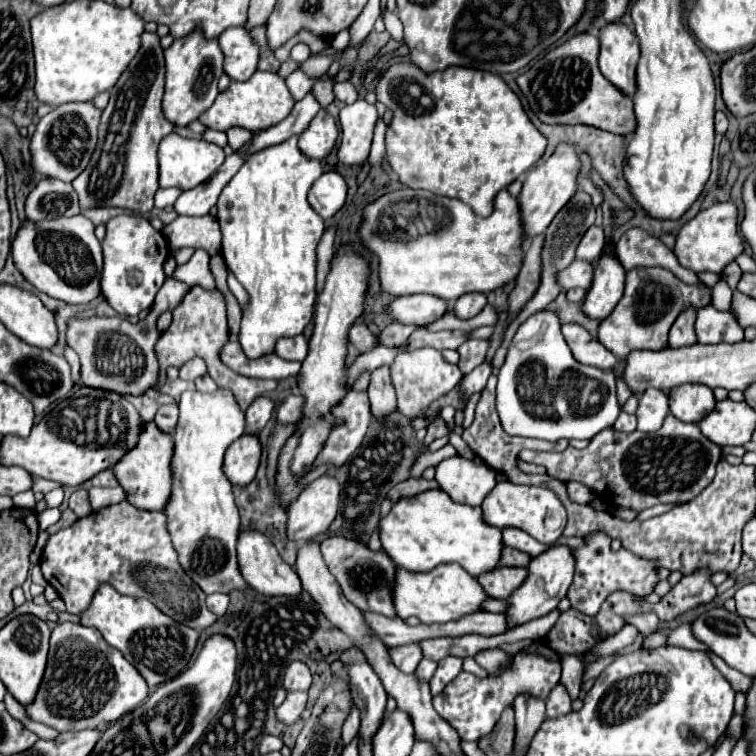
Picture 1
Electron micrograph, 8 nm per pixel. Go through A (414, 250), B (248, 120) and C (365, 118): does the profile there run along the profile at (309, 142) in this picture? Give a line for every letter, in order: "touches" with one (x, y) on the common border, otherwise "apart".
A: apart
B: apart
C: touches (338, 136)

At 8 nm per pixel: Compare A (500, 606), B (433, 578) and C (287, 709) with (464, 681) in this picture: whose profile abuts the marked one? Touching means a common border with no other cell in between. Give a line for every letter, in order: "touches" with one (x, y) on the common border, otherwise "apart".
A: apart
B: apart
C: apart

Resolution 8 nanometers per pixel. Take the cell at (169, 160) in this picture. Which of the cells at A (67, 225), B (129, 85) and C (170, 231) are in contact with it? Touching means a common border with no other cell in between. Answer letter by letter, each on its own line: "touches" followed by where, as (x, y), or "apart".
A: apart
B: touches (157, 159)
C: apart

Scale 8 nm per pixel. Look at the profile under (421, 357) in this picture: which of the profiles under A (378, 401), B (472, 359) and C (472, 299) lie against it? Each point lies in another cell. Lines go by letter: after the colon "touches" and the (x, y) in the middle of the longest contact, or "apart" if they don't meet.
A: touches (393, 387)
B: touches (459, 369)
C: apart

